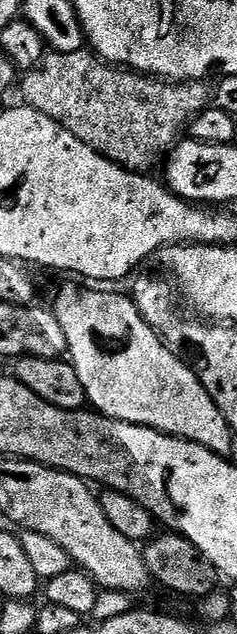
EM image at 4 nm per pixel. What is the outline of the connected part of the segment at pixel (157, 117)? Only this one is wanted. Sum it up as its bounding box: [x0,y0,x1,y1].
[20,48,212,175]

